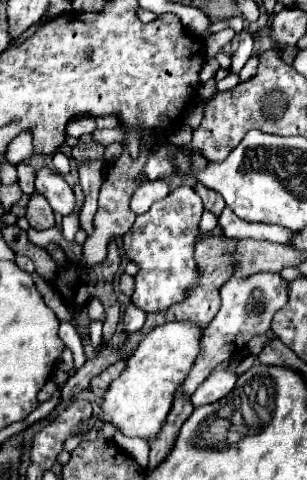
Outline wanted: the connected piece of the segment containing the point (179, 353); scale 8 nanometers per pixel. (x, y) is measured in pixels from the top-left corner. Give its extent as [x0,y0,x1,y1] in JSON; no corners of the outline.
[100,322,202,440]

